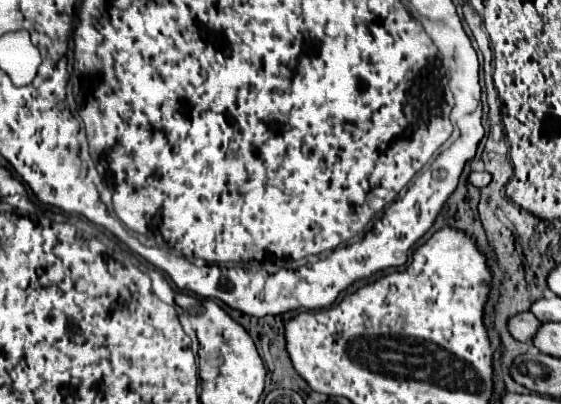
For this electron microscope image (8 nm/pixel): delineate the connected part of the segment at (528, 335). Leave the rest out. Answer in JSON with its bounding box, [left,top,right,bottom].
[508,312,542,342]

